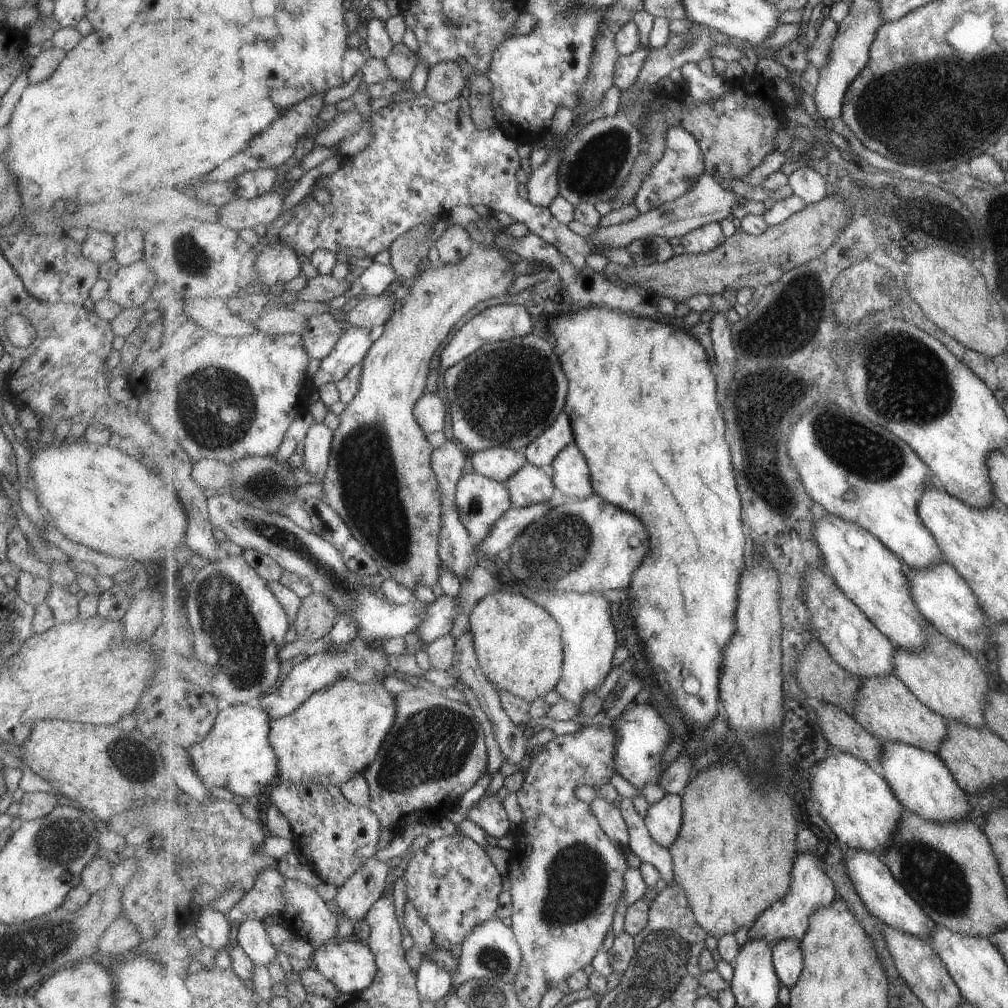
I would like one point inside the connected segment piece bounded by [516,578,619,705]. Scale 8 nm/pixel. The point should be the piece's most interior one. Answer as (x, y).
(590, 639)

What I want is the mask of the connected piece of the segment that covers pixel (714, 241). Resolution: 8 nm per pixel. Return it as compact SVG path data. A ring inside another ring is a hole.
M712 222L692 230L680 242L687 253L706 253L721 246L728 239L719 222Z

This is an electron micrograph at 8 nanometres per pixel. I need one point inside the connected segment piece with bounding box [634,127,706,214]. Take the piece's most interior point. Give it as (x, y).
(677, 172)

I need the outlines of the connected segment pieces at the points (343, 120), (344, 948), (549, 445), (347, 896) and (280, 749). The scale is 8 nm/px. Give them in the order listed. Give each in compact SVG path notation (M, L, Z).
M356 108L352 111L338 113L337 116L319 133L314 133L316 146L335 146L337 142L351 138L362 129L365 116L361 120L361 112Z
M354 937L331 940L322 944L314 954L313 962L316 968L327 978L330 978L341 993L356 997L375 982L378 971L376 954L362 940Z
M563 412L558 419L539 438L525 448L528 462L538 467L550 469L552 462L574 440L572 418Z
M370 858L338 889L335 902L349 920L365 920L371 907L385 894L387 874L393 863Z
M341 679L319 689L294 713L272 722L272 745L280 760L279 780L297 784L342 785L357 773L364 773L373 764L395 720L396 698L387 692L382 682L360 683L355 679Z

